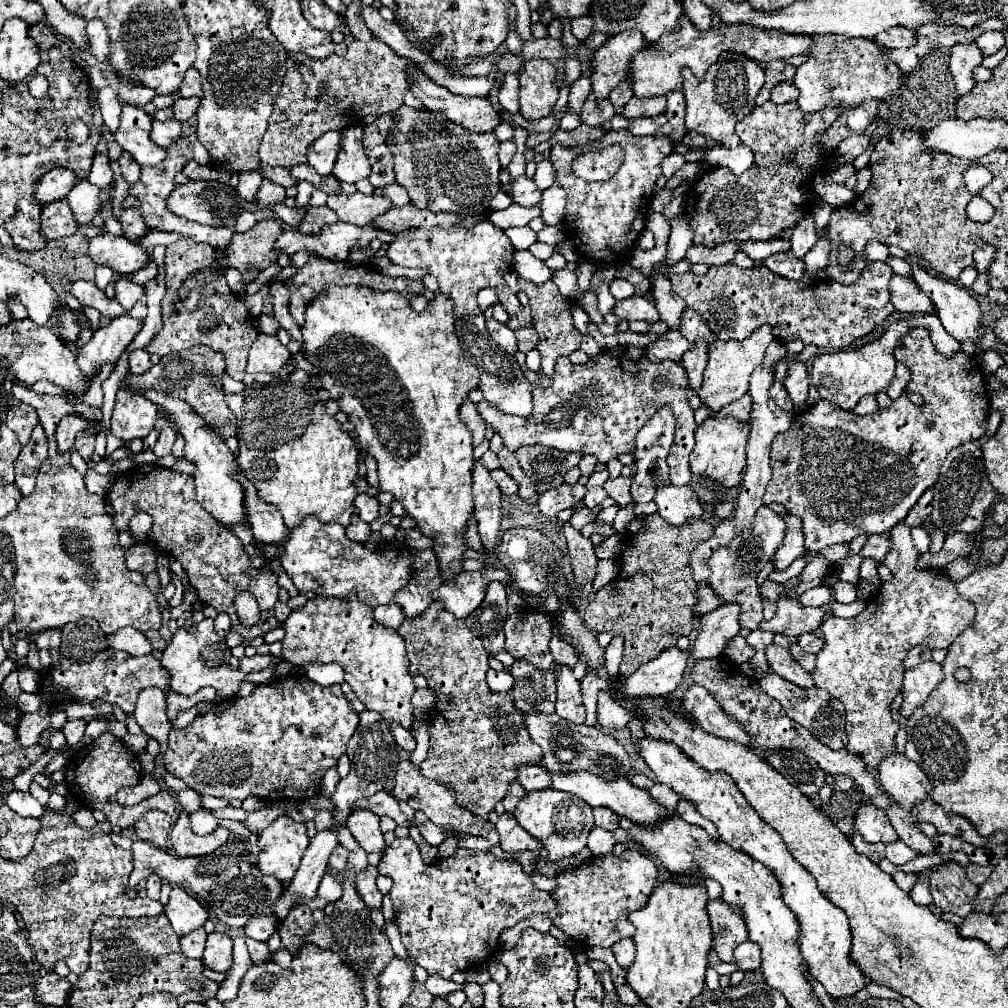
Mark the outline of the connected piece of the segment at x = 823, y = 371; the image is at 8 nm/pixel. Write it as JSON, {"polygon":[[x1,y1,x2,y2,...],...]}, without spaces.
{"polygon":[[910,315,910,317,902,317,902,319,892,321,882,337,878,337,862,347,816,355,812,361,812,385,818,389,822,399,852,411,860,397,864,397,868,393,878,395,878,393,886,391,886,387,894,379,894,367,896,367,896,359,894,359,892,351,894,351,898,339,902,335,906,335,906,331,910,331,912,327,926,327,934,339,934,347,942,355,954,355,956,351,960,351,960,343,946,333,946,329,942,327,942,323,936,315]]}

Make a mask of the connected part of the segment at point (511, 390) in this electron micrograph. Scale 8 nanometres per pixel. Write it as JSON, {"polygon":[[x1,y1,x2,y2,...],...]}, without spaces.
{"polygon":[[478,313,478,315,458,317,456,319,456,337,460,339,466,359,480,371,480,391,484,393,484,399,502,413,528,417,532,411,530,381,524,377,518,361,512,355,508,355,506,351,502,351,502,347,498,347,498,343,494,343,494,339,490,339,490,333,486,331,484,315]]}

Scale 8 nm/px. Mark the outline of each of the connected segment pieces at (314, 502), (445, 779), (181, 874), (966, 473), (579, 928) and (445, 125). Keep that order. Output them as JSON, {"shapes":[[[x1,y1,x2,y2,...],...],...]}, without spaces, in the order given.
{"shapes":[[[302,369,290,373,288,379,272,379,270,383,248,383,242,393,226,395,228,407,236,415,238,427,238,465,242,475,254,487,258,487,258,497,264,503,276,505,284,517,286,527,298,527,306,515,314,515,320,523,340,523,350,525,350,517,356,513,352,505,358,495,354,479,358,475,358,449,354,447,350,435,342,431,342,425,324,411,324,403,318,399,316,389,308,383,308,375]],[[434,601,426,613,412,619,404,619,398,633,406,641,410,673,426,675,428,685,440,691,436,699,436,709,430,711,432,751,422,761,420,771,422,775,450,787,460,807,466,807,466,811,480,819,488,819,488,815,494,811,494,805,502,801,502,797,506,795,510,781,516,779,516,767,524,763,538,765,542,761,542,749,530,739,522,723,522,715,518,715,510,697,496,695,488,689,486,685,488,655,482,647,482,641,466,627,462,619,456,619,452,613,448,613,440,601]],[[220,821,220,825,230,825,228,843,218,847,218,851,202,857,176,857,176,855,172,857,150,843,134,841,132,843,134,871,130,875,128,885,134,889,140,879,148,877,150,873,158,873,172,885,186,889,190,895,202,897,208,903,210,911,228,927,244,927,252,915,268,913,274,901,268,901,268,895,264,893,268,891,268,887,274,889,274,879,264,877,259,871,258,835,250,833,242,823,236,821]],[[966,441,962,447,954,447,940,467,940,475,934,483,934,509,930,519,946,535,956,531,980,531,984,527,984,515,988,513,988,507,994,503,996,495,998,493,990,485,984,471,980,441]],[[626,849,622,855,598,857,594,863,584,863,556,875,558,887,552,891,556,909,548,913,554,927,564,931,578,945,612,947,622,937,634,935,634,925,628,923,628,913,640,909,658,879,656,861,638,849]],[[402,105,400,109,394,111,398,115,398,127,392,131,394,137,390,137,392,141,392,155,394,155,394,171,396,171,396,183,400,183,408,195,410,195,410,201,418,207,418,209,430,209,434,213,456,213,456,215,476,215,476,213,484,213,484,211,490,211,490,199,500,191,500,177,498,177,498,171,500,171,500,161,498,161,498,139,494,133,472,133,472,131,466,131,462,125,456,125,456,123,448,123,438,111,420,111,420,109,412,109,412,107,406,107]]]}

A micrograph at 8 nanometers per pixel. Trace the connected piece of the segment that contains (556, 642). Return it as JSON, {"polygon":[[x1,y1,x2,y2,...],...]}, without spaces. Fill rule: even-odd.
{"polygon":[[554,631,552,639,550,639,550,651,552,651,556,663,560,663,560,665,574,667,578,661,578,653,574,651,574,647,570,647,570,643,564,643,564,639,558,635,558,631]]}

